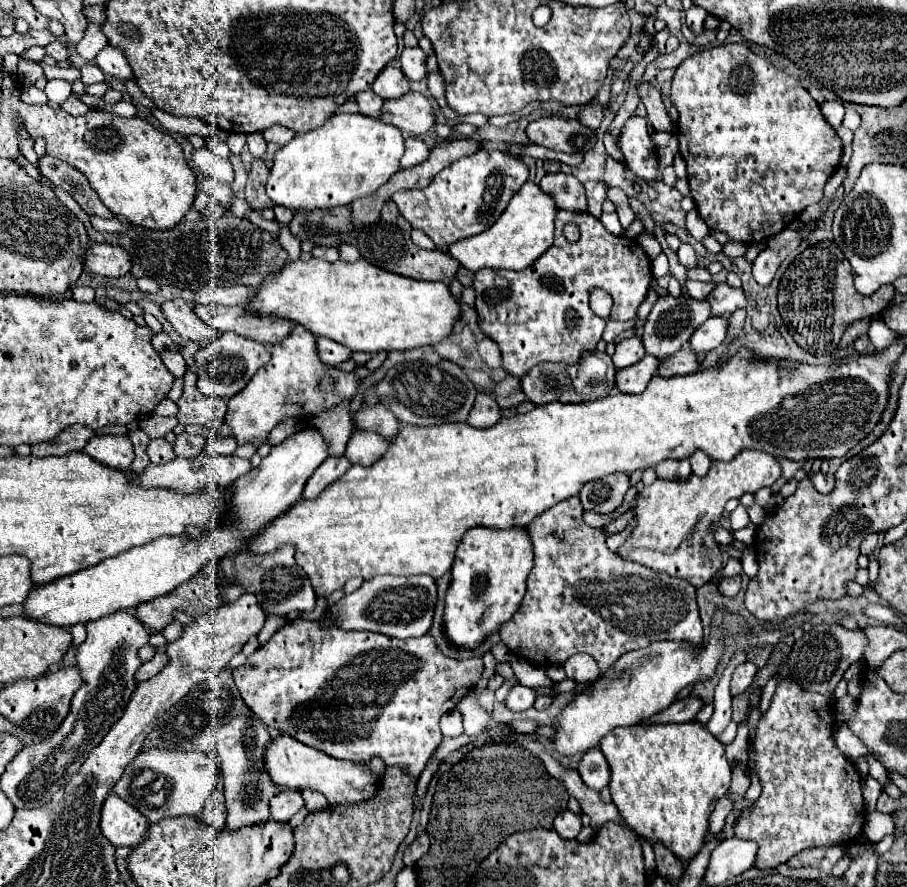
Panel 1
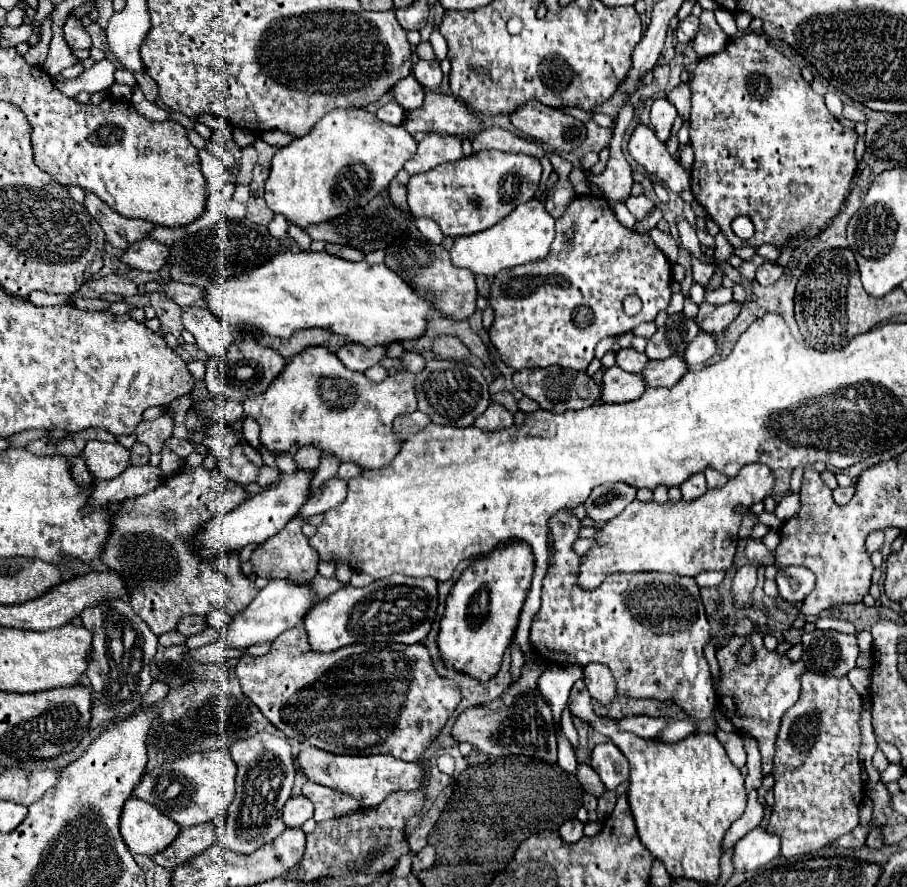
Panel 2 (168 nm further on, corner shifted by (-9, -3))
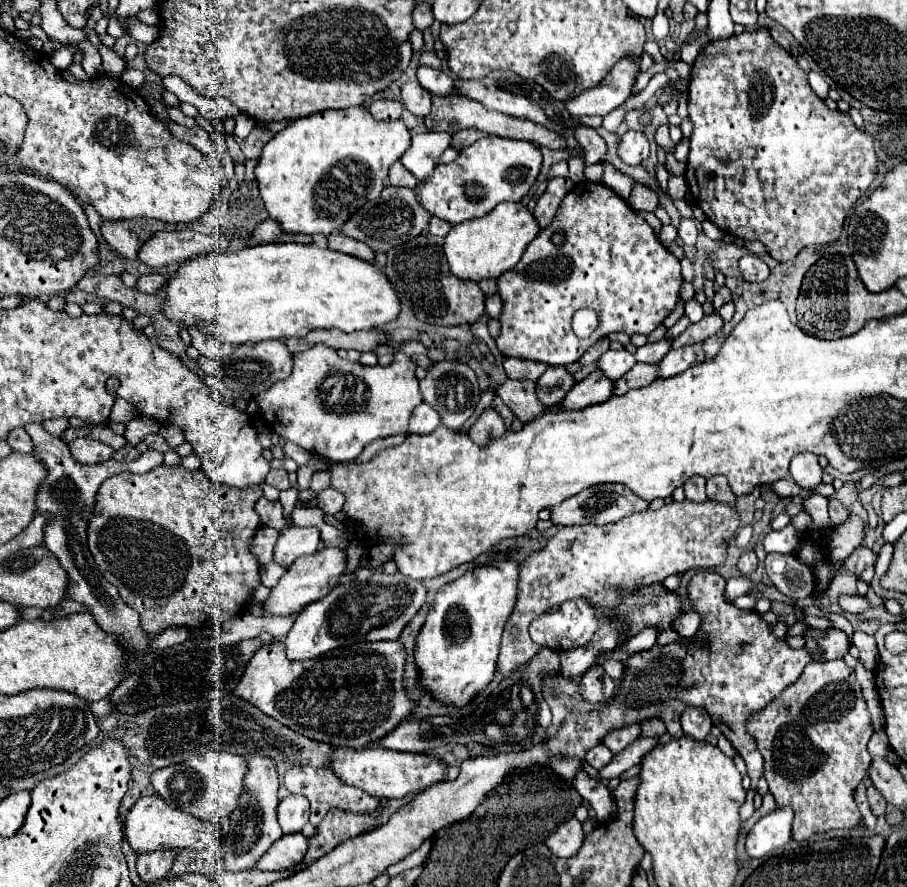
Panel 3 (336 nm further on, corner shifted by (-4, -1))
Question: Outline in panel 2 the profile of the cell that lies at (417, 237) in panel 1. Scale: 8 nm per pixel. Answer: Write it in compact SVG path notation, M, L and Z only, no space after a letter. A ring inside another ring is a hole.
M418 218L418 220L416 220L416 226L418 226L418 230L420 230L432 244L440 244L440 242L444 240L438 224L434 224L432 220L428 220L428 218Z

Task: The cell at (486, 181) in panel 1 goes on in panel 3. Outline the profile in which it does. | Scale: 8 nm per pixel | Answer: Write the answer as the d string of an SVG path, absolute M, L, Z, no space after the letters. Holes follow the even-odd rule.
M485 136L463 148L451 164L439 164L435 172L415 190L421 204L435 216L461 224L471 218L485 216L501 202L519 202L533 186L541 170L539 146L525 140L507 140L501 136Z

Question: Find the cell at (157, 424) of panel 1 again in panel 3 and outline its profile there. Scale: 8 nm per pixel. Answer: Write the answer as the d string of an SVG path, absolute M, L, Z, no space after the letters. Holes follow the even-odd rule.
M137 414L135 418L131 418L127 424L125 424L125 438L127 438L127 442L129 444L137 444L137 442L141 442L143 440L143 436L147 436L147 434L153 434L153 432L157 432L159 430L159 422L157 420L151 420L151 418L147 418L147 416L143 416L143 414Z

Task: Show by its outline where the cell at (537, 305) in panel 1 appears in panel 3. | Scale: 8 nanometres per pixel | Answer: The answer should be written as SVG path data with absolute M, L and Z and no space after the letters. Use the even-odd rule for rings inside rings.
M583 180L573 186L573 190L563 198L551 226L543 230L533 244L527 246L521 262L501 278L497 278L499 294L503 298L501 336L497 338L497 348L503 356L513 356L521 360L545 362L551 366L567 366L577 362L591 344L613 332L625 334L651 334L663 320L671 314L679 300L679 290L683 286L679 260L659 242L653 228L611 188L603 182ZM561 232L565 236L563 244L553 244L551 236ZM579 308L593 308L599 314L599 326L589 338L577 338L571 328L571 318Z

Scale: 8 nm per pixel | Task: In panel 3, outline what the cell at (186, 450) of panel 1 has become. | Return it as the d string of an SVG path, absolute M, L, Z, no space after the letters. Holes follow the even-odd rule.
M149 434L149 436L143 438L143 442L145 442L151 450L159 450L159 452L167 452L167 450L169 450L167 442L165 442L159 434Z

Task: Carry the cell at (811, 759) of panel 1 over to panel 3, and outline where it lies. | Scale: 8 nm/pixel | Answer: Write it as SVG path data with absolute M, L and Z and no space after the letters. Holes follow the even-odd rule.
M845 660L811 662L805 666L801 678L793 686L783 690L769 706L765 706L765 710L749 716L747 732L753 736L759 752L765 758L765 778L777 806L793 806L795 810L793 840L803 842L817 832L853 828L861 822L861 814L855 806L853 796L871 764L867 742L875 730L871 726L871 716L861 686L855 678L853 668L849 668Z

